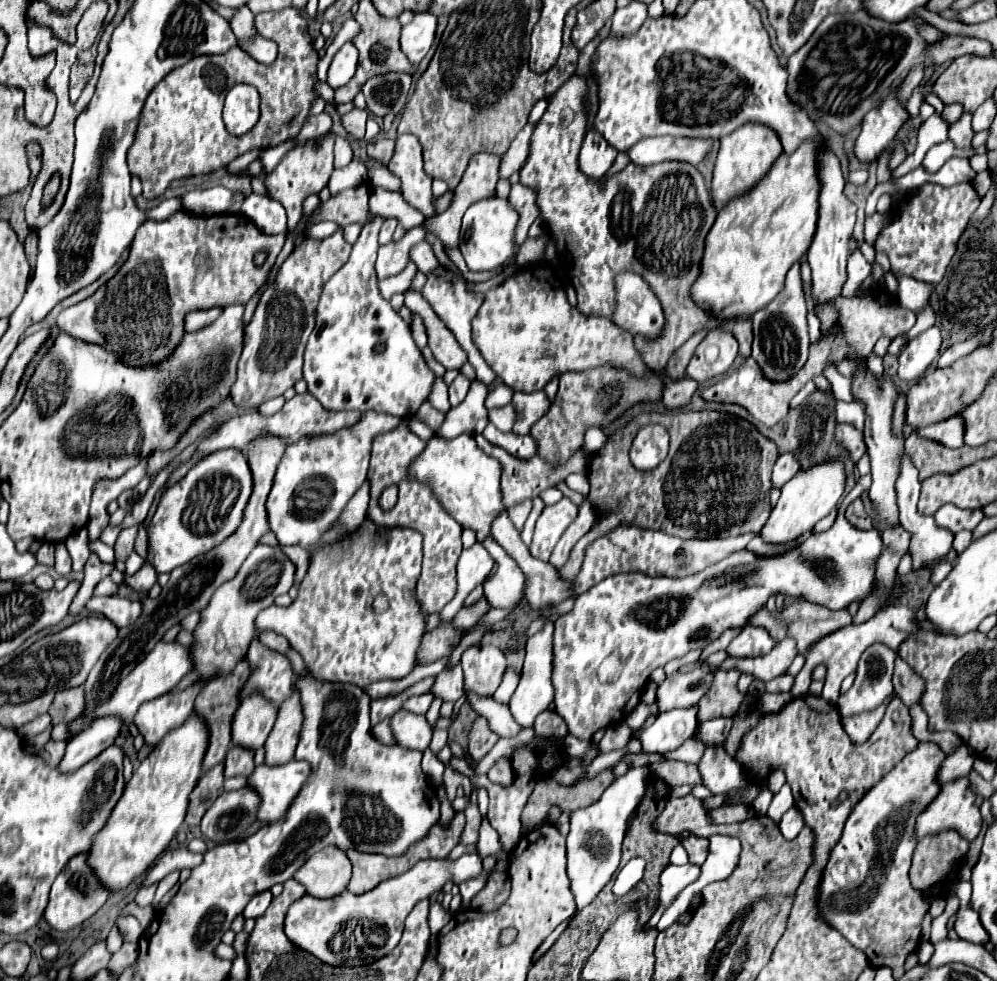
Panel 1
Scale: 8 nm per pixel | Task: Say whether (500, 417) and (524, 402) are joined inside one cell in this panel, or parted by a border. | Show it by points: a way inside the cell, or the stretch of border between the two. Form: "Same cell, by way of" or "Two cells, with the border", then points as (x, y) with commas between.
Two cells, with the border (512, 403), (517, 413), (517, 419), (513, 428), (513, 432)

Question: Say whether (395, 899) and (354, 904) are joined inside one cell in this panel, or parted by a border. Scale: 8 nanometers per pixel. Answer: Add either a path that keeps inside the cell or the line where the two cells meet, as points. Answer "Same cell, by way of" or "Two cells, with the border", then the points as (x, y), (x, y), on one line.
Same cell, by way of (375, 905)

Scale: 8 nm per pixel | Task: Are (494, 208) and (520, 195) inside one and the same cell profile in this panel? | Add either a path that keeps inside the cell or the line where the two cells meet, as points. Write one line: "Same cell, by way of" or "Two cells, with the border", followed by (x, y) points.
Two cells, with the border (509, 198), (510, 203), (518, 210), (518, 213), (520, 214), (520, 220), (515, 230), (515, 240), (517, 246)

